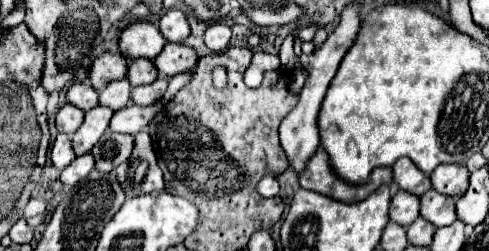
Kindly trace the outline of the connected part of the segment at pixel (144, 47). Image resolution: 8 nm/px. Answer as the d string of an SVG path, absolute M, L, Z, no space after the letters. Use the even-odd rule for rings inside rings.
M133 20L119 38L119 52L127 60L147 58L155 60L165 46L165 38L159 28L149 20Z

